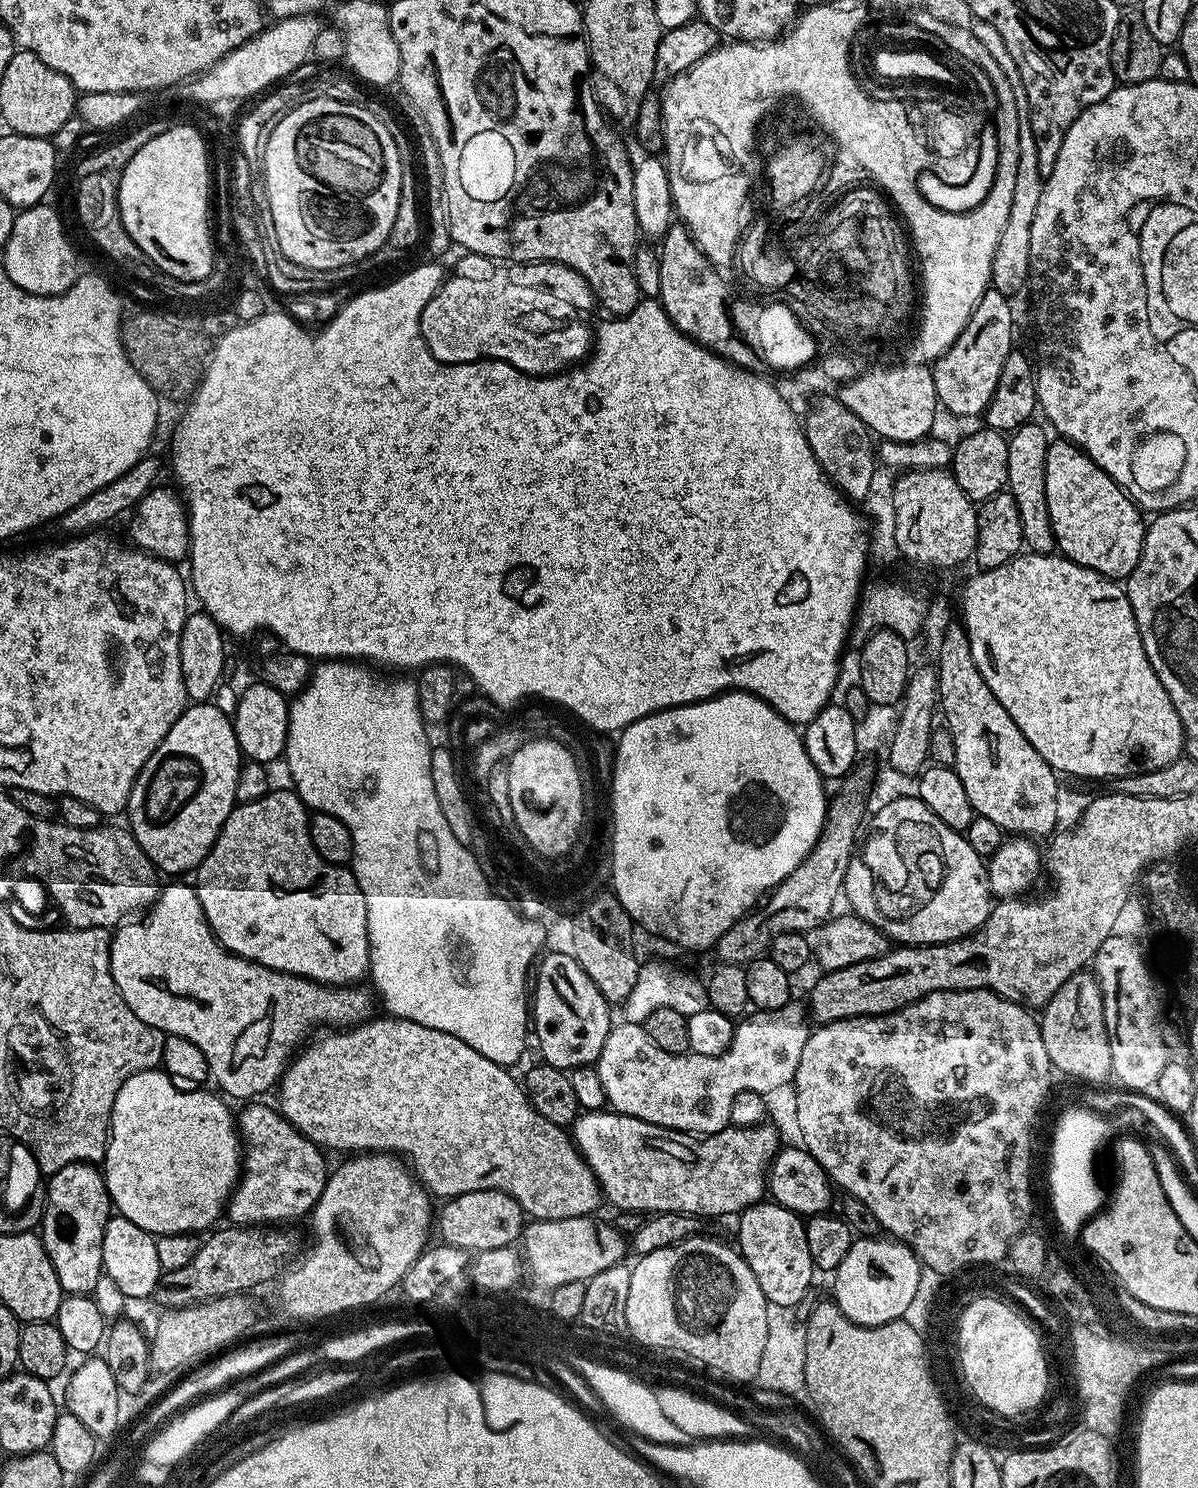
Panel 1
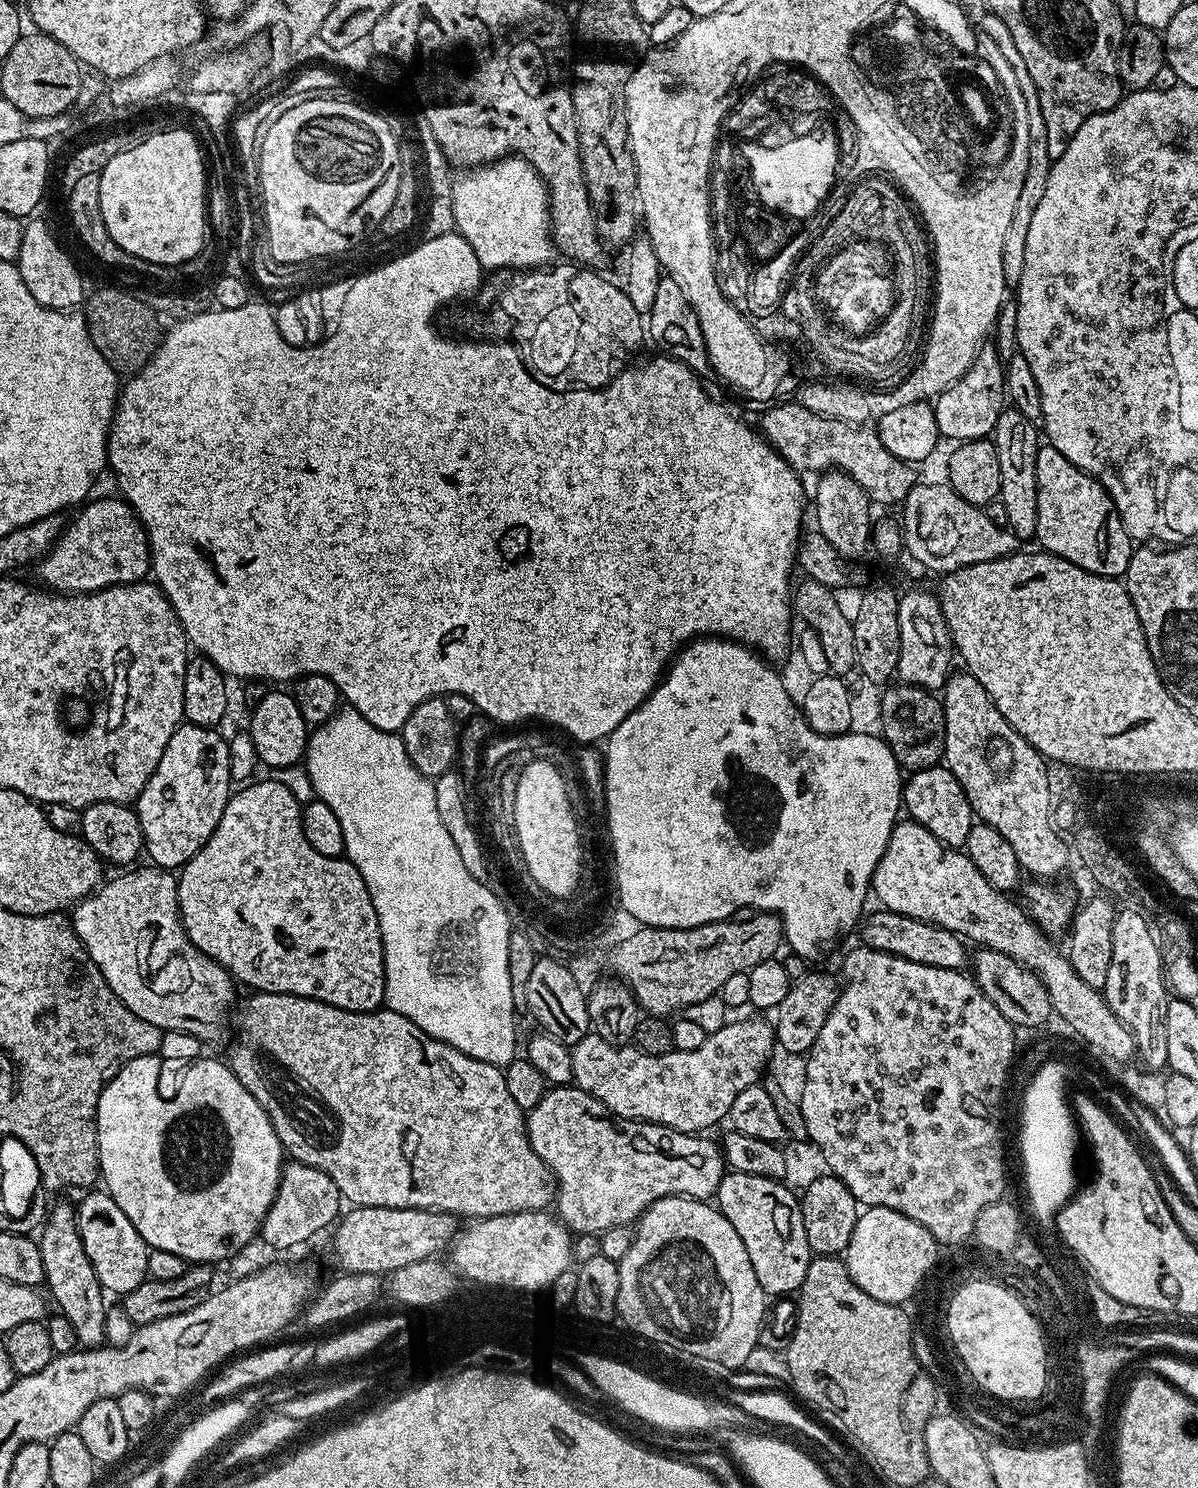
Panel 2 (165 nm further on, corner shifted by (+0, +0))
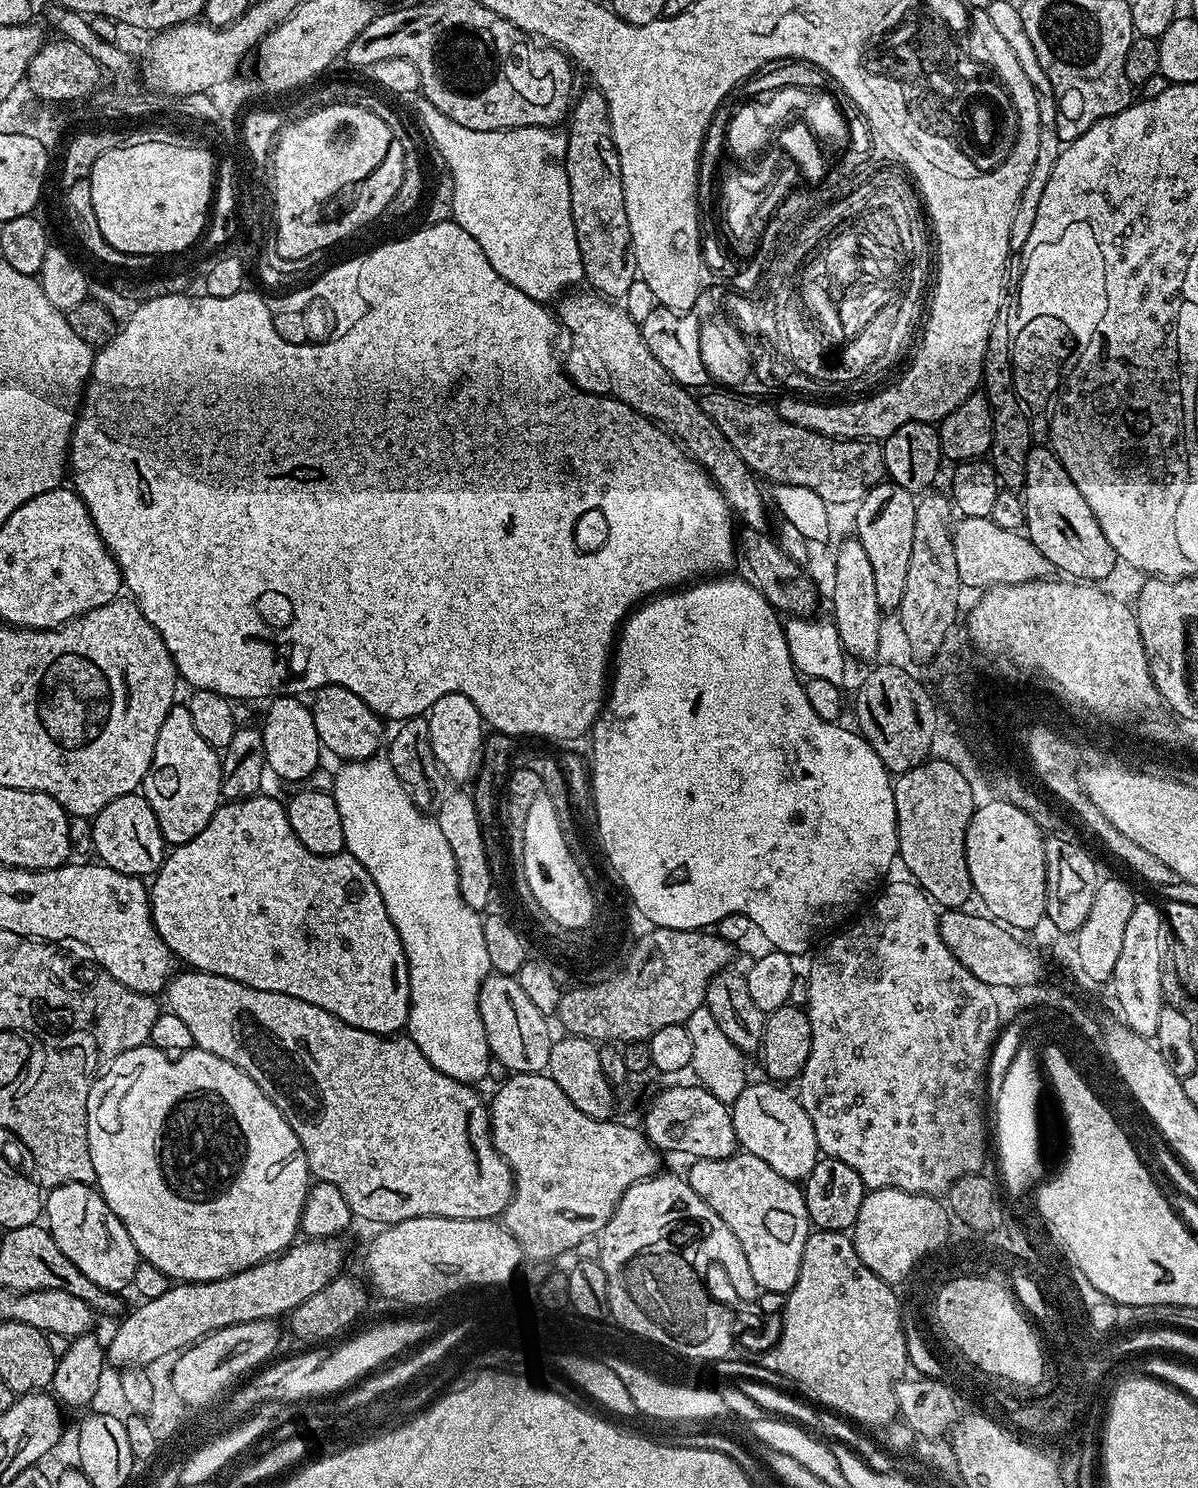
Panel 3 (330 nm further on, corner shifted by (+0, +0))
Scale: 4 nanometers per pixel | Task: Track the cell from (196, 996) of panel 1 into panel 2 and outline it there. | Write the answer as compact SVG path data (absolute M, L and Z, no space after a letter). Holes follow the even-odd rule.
M155 866L147 867L140 868L137 872L128 872L125 876L116 876L113 880L111 878L105 879L92 895L84 897L83 900L75 905L74 911L71 913L73 916L70 916L70 923L76 929L76 936L83 942L84 948L88 951L89 958L98 965L101 974L106 978L110 990L114 990L116 997L131 1012L138 1014L138 1018L158 1026L164 1032L185 1032L191 1036L196 1036L201 1042L220 1040L224 1036L224 1027L228 1024L228 1011L231 1010L232 1003L236 1000L237 985L234 983L232 975L222 965L215 964L212 959L206 954L202 954L190 942L190 938L184 929L184 924L180 920L180 903L176 897L177 877L171 871Z

